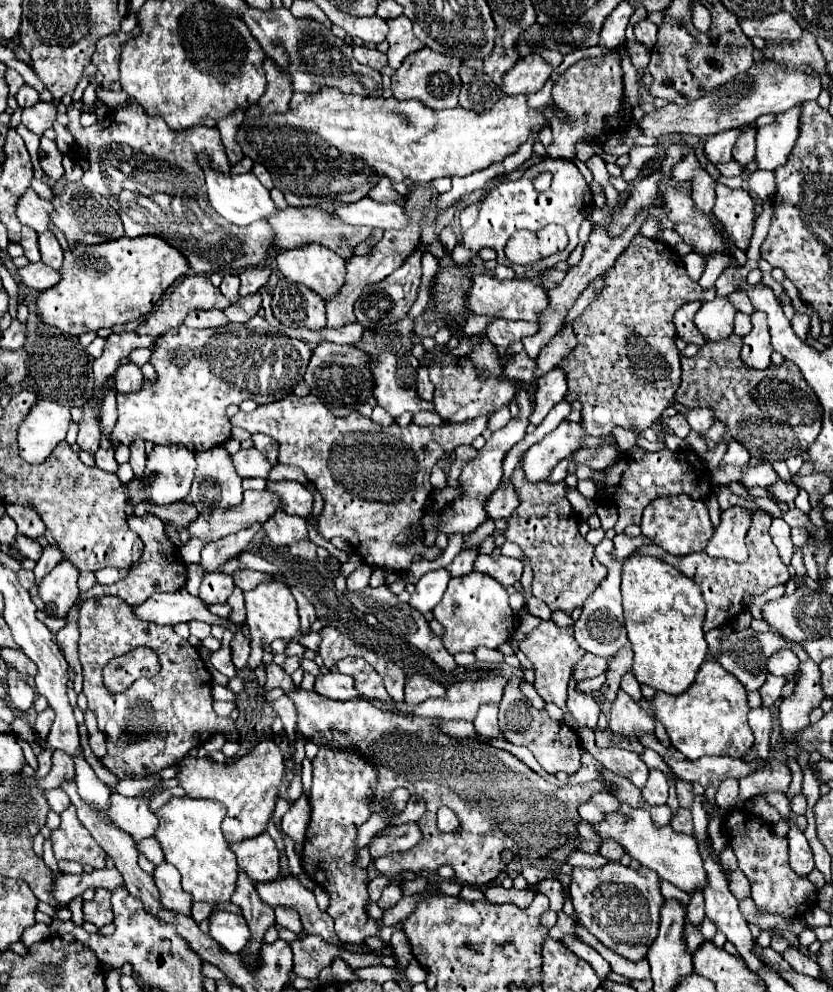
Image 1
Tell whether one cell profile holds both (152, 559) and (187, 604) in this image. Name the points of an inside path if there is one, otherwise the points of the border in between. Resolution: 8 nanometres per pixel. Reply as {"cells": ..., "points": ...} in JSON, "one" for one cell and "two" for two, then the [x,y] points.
{"cells":"two","points":[[131,606],[140,605],[141,603],[144,603],[150,596],[153,596],[155,593],[180,591],[185,586]]}

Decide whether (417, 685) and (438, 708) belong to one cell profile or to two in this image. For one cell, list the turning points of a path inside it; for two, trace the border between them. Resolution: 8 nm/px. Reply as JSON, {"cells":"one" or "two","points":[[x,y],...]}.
{"cells":"two","points":[[404,701],[405,703],[408,703],[410,706],[417,706],[427,701],[427,699],[441,698],[442,696],[445,696],[446,688]]}

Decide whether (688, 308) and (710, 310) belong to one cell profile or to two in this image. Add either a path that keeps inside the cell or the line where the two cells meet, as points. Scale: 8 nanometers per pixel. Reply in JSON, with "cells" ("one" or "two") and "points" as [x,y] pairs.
{"cells":"two","points":[[702,302],[701,308],[695,313],[693,323],[699,330],[699,333],[705,337],[706,342]]}

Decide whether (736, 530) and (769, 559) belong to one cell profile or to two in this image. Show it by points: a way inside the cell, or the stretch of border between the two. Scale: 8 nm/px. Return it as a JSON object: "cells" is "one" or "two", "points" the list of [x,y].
{"cells":"two","points":[[705,551],[709,557],[746,563],[750,555],[747,546],[747,536],[753,513]]}

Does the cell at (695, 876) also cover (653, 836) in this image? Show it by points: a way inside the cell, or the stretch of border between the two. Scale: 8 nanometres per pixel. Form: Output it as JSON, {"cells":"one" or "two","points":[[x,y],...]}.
{"cells":"one","points":[[668,853]]}

